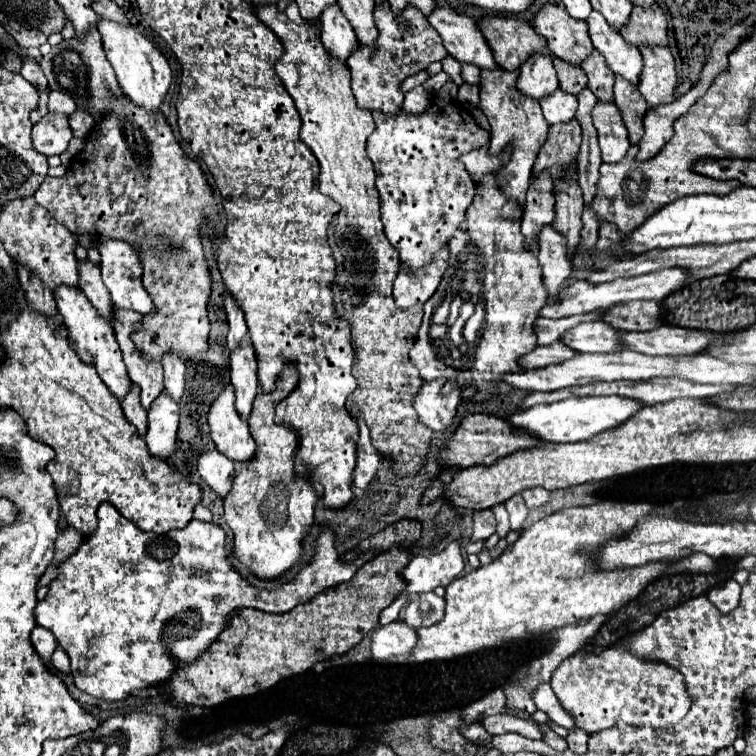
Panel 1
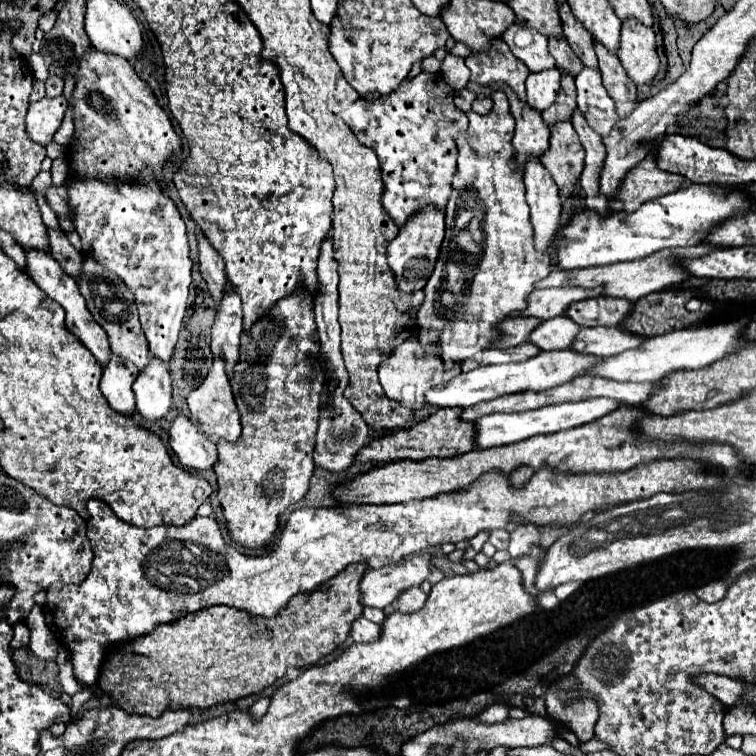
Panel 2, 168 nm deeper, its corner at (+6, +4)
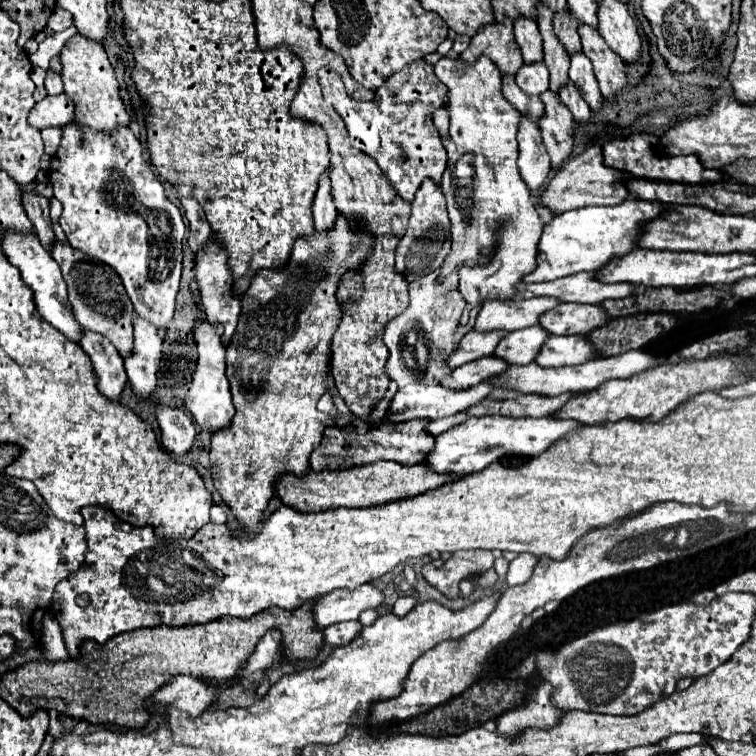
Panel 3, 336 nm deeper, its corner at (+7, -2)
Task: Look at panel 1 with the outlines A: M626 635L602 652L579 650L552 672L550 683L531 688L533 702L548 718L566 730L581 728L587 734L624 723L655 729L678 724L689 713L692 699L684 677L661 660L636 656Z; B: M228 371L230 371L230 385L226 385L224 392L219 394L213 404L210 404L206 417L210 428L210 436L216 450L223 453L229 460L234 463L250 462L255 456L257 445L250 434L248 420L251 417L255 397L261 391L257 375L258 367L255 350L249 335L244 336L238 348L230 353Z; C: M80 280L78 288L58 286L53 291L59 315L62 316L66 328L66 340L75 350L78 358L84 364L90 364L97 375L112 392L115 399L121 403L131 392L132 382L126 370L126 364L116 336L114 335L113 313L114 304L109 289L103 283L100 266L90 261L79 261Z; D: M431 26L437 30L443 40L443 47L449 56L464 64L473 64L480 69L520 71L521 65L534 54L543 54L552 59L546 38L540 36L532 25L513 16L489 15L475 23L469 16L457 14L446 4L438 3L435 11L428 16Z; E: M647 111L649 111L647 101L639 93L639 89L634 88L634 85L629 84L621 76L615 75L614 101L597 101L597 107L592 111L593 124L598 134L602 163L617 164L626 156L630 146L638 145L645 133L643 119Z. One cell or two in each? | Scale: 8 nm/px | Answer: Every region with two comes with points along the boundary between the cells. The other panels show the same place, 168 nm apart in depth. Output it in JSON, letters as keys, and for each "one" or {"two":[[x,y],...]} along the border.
{"A":{"two":[[550,683],[550,688],[560,705],[573,716],[573,720],[578,727]]},"B":{"two":[[231,384],[234,408],[247,422]]},"C":{"two":[[78,286],[96,311],[111,325]]},"D":{"two":[[478,23],[478,29],[491,49],[496,63],[503,69]]},"E":{"two":[[614,101],[613,103],[620,113],[626,129],[628,142],[631,145]]}}

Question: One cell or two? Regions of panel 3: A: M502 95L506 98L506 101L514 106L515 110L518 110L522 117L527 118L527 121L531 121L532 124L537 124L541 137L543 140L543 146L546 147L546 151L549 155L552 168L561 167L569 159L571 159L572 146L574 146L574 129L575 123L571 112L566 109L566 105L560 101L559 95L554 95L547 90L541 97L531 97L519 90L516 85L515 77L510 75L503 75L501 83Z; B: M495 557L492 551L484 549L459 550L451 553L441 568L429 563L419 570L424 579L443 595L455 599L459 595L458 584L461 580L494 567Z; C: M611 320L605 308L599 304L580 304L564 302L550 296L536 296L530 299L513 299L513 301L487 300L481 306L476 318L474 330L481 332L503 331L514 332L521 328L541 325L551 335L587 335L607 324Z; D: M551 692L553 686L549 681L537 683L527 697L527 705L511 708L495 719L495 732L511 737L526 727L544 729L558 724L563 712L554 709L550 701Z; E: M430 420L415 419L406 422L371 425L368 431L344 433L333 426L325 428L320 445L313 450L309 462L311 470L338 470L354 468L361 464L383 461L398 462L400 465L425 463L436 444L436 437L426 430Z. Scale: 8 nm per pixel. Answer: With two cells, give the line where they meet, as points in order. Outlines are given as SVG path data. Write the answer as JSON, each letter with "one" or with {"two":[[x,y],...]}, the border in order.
{"A":{"two":[[541,97],[543,115],[541,120],[536,123]]},"B":"one","C":{"two":[[561,304],[547,310],[538,319],[539,324]]},"D":"one","E":"one"}

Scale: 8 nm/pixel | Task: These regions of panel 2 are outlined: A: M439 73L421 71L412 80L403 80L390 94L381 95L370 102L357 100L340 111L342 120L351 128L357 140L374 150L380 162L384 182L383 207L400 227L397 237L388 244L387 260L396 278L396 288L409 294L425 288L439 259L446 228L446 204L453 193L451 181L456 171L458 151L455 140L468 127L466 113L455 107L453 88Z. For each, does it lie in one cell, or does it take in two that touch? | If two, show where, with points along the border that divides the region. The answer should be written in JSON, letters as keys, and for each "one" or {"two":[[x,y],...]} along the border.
{"A":{"two":[[445,211],[433,205],[424,206],[400,227]]}}

